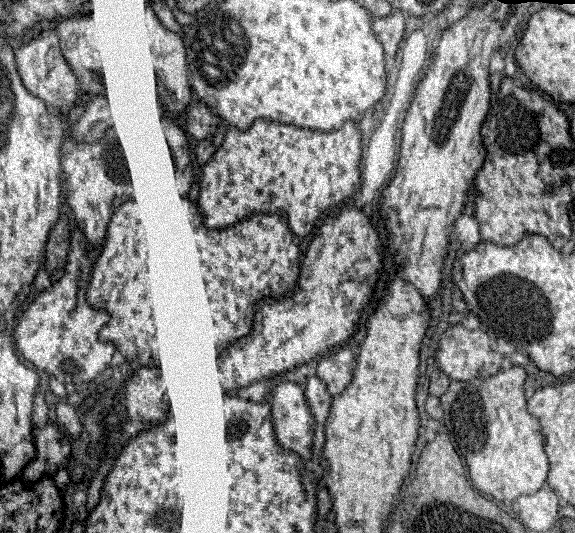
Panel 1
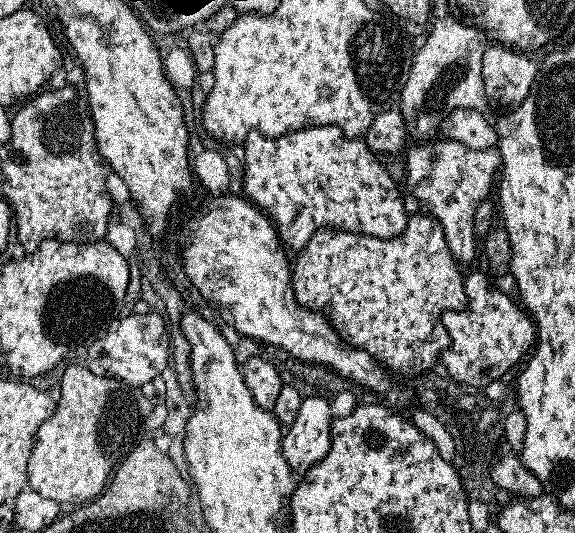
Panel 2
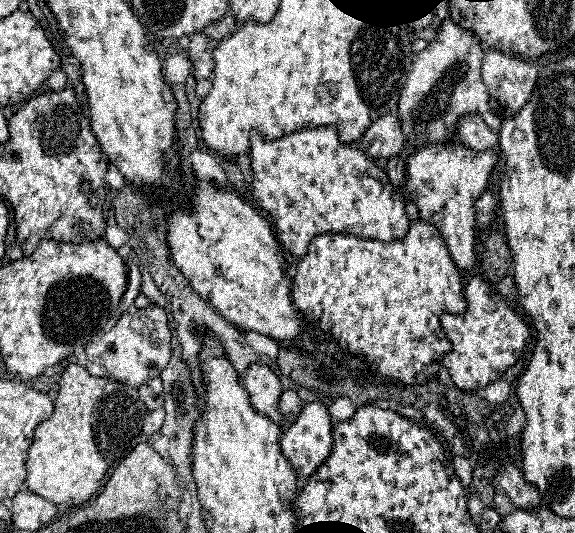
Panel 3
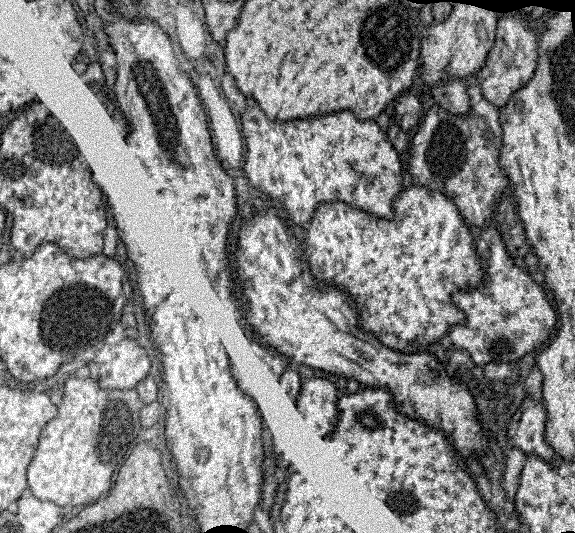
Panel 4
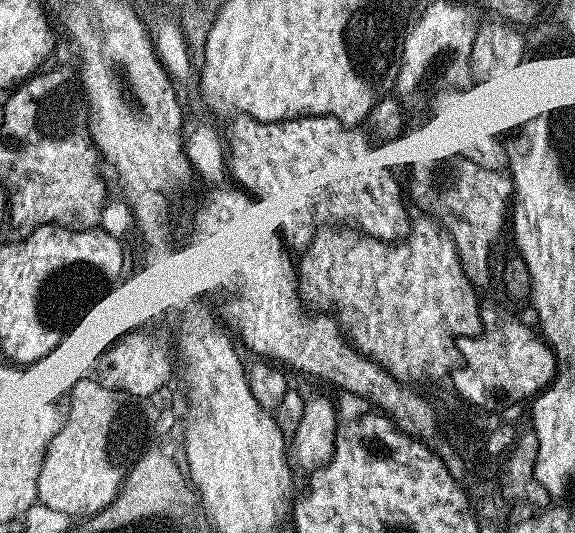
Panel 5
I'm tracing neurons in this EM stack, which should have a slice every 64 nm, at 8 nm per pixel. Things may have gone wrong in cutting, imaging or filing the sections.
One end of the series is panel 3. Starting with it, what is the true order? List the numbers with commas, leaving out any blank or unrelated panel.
3, 2, 5, 1, 4

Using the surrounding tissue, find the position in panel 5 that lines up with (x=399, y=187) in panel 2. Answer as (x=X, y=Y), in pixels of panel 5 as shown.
(x=403, y=194)

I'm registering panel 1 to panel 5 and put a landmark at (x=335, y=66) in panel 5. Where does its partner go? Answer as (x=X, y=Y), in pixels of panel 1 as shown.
(x=256, y=76)

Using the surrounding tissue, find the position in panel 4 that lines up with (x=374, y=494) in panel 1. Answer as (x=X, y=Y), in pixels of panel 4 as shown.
(x=212, y=509)

